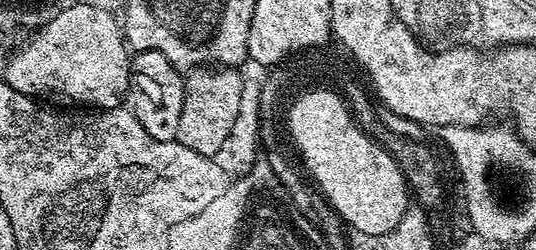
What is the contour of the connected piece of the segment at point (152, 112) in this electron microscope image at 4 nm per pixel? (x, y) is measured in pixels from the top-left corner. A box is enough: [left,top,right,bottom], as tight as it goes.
[127,49,184,141]

